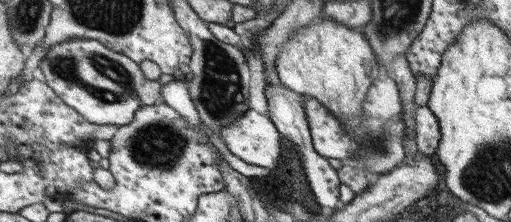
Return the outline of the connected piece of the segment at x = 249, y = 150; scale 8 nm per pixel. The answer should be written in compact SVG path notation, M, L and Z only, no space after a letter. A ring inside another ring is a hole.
M251 108L226 125L220 137L233 155L251 165L273 169L281 155L279 129L272 119Z

